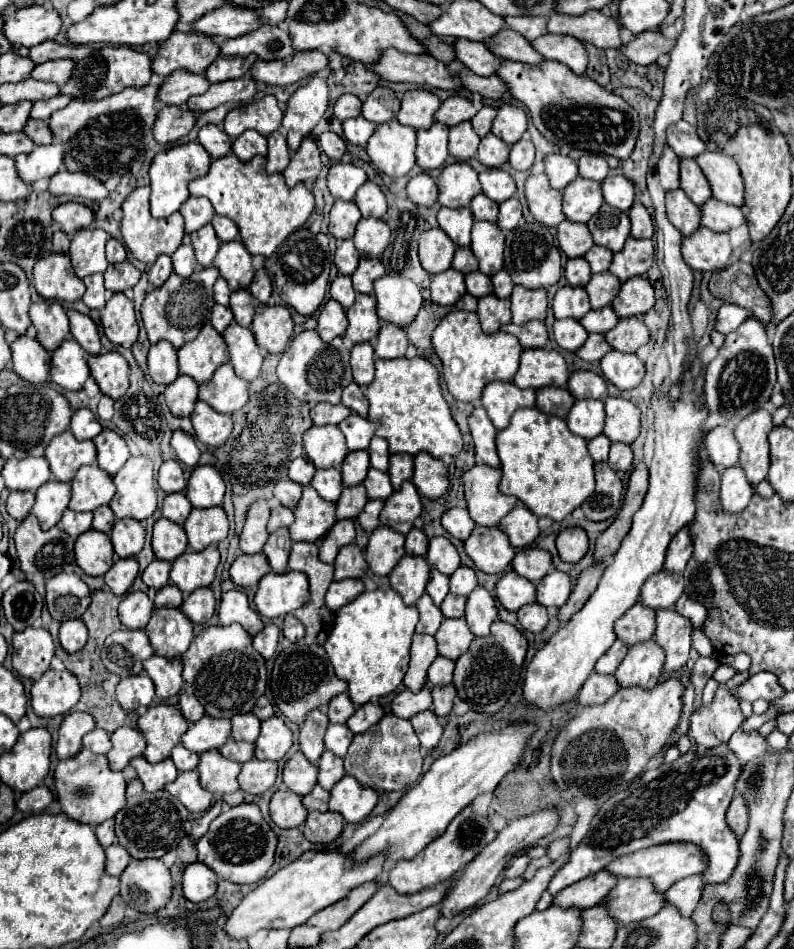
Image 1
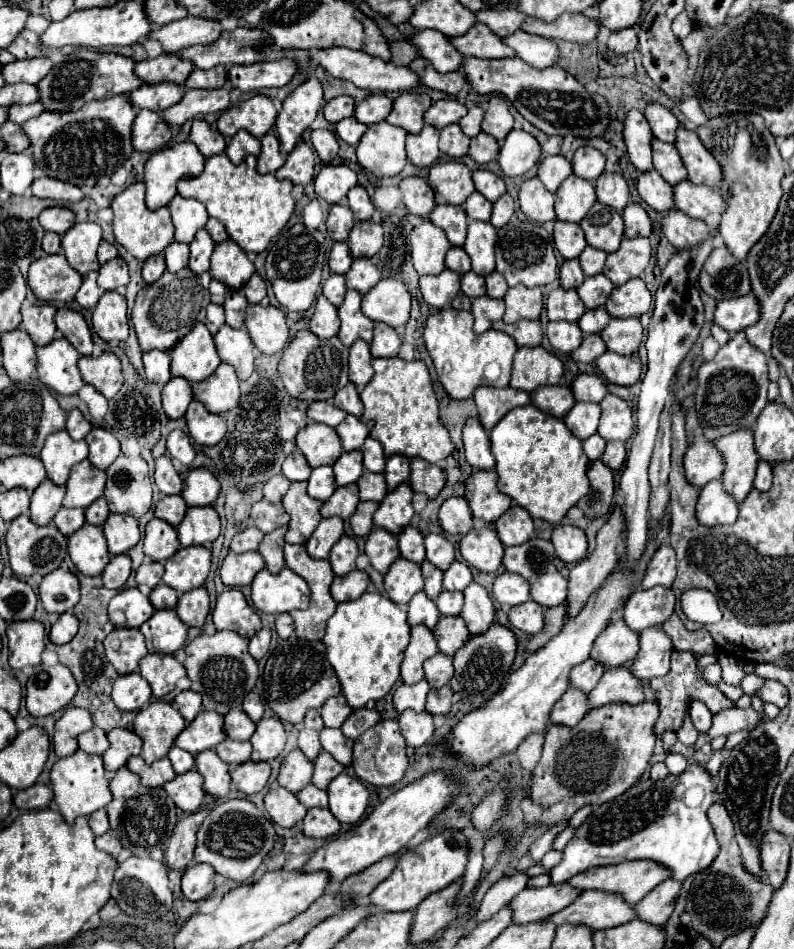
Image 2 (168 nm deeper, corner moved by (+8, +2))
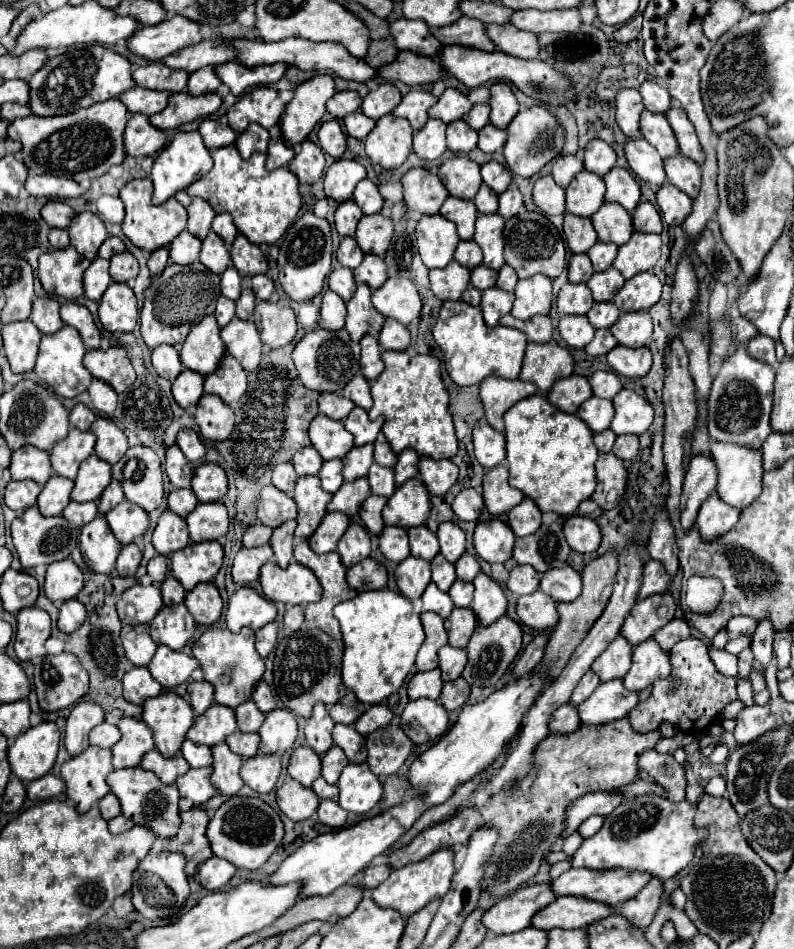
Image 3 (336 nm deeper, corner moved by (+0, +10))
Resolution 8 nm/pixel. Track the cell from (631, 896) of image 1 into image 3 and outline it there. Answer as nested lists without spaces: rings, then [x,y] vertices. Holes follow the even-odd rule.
[[[560,896],[550,906],[540,910],[532,918],[532,926],[540,930],[552,930],[552,928],[586,928],[592,922],[598,922],[600,918],[608,918],[616,914],[614,908],[604,906],[602,902],[590,902],[590,898],[572,898],[572,896]]]

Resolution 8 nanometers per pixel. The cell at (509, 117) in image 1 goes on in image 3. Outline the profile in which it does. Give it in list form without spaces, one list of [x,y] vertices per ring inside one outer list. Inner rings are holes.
[[[496,82],[490,88],[490,124],[496,128],[506,128],[508,122],[512,122],[512,118],[520,112],[518,100],[512,94],[510,86],[506,82]]]

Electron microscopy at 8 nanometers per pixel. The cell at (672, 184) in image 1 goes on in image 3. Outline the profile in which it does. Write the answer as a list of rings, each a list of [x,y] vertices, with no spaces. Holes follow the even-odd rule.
[[[626,88],[616,96],[616,122],[628,138],[638,138],[640,134],[640,114],[644,112],[644,102],[638,90]]]

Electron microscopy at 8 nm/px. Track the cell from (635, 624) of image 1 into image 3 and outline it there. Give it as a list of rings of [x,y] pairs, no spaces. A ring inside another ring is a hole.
[[[616,636],[608,648],[596,658],[592,664],[592,670],[600,676],[600,680],[612,680],[612,678],[624,678],[632,664],[632,646],[624,642],[624,638]]]

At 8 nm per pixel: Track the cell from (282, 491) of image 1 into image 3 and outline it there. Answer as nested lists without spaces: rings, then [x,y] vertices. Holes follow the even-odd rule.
[[[286,462],[286,464],[278,464],[278,466],[274,468],[272,484],[274,484],[278,490],[282,490],[282,492],[286,492],[286,494],[292,492],[296,480],[298,480],[298,476],[296,476],[294,466],[292,466],[290,462]]]

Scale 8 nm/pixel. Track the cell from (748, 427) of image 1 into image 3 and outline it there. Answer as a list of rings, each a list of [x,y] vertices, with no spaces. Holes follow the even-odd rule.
[[[712,442],[712,458],[718,464],[718,488],[722,500],[746,508],[762,492],[762,454],[732,442]]]

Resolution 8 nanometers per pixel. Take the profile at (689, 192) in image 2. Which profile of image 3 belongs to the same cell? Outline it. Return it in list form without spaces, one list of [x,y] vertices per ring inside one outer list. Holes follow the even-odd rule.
[[[682,154],[664,162],[668,182],[674,184],[678,190],[688,194],[692,200],[700,192],[700,166]]]

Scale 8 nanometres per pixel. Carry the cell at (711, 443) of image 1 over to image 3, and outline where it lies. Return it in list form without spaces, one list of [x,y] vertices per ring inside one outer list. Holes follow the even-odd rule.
[[[696,454],[686,470],[682,488],[682,526],[692,528],[700,504],[716,490],[716,462],[710,454]]]

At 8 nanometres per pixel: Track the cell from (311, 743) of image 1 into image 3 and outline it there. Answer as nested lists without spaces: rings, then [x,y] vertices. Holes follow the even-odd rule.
[[[316,704],[306,724],[306,740],[308,740],[308,746],[316,750],[316,754],[322,756],[334,744],[332,728],[334,728],[334,720],[330,718],[326,704]]]

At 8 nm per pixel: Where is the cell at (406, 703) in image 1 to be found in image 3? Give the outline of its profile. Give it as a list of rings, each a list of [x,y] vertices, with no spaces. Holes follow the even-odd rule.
[[[432,670],[432,672],[416,672],[412,676],[412,680],[408,682],[408,698],[416,700],[416,698],[428,698],[428,700],[436,700],[440,696],[442,690],[442,680],[440,680],[440,670]]]

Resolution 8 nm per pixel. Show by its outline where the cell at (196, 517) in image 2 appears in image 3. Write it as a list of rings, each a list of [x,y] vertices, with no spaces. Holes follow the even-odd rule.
[[[222,502],[198,504],[196,510],[186,516],[186,522],[192,542],[218,540],[228,532],[228,514]]]

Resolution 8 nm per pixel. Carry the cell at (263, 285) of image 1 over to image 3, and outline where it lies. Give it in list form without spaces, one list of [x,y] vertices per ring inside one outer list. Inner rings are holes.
[[[266,274],[252,276],[252,290],[258,300],[270,300],[274,294],[274,280]]]

